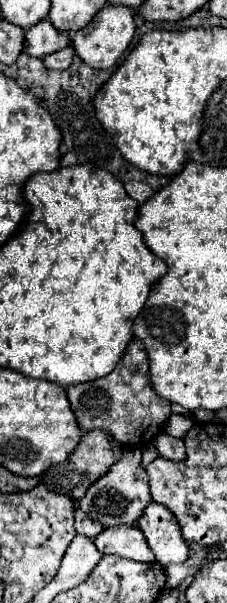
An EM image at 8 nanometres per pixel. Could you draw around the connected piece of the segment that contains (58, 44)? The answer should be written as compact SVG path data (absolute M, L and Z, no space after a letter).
M42 20L36 26L32 26L26 32L26 42L24 42L24 52L28 56L34 58L42 58L48 56L52 52L64 50L66 46L70 46L70 36L68 32L56 30L50 20Z

